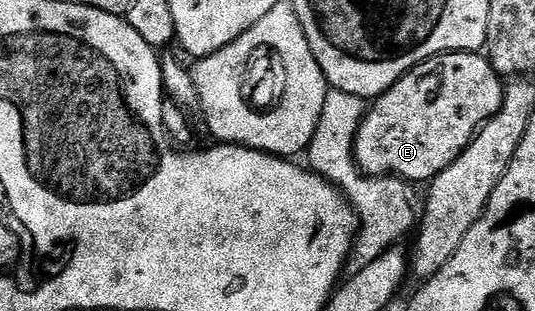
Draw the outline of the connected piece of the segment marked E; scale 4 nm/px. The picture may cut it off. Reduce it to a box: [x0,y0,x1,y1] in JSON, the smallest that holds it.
[354,51,503,183]

